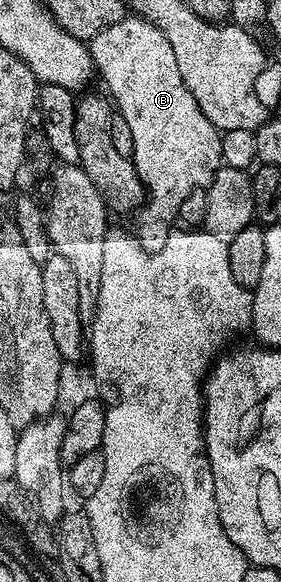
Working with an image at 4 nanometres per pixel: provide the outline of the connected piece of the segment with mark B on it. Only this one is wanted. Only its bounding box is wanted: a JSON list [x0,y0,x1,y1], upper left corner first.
[90,17,222,253]

